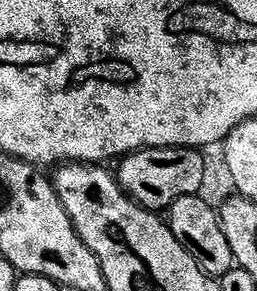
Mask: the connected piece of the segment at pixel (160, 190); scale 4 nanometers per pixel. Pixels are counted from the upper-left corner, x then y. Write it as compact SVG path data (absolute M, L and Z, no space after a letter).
M145 148L125 157L120 185L137 202L148 208L167 207L191 194L200 194L204 186L204 158L196 148Z

